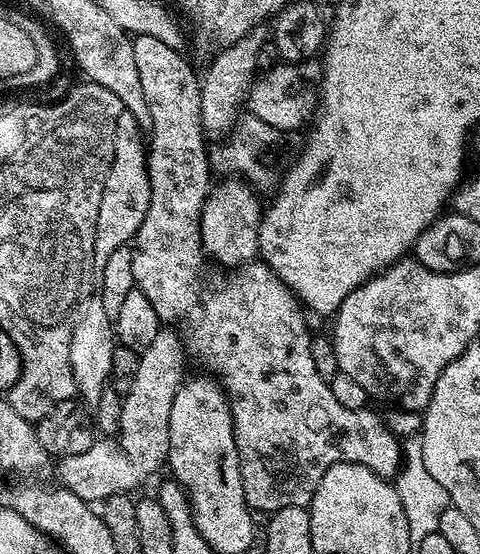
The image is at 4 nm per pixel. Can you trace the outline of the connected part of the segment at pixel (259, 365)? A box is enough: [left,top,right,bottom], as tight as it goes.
[131,36,402,512]

